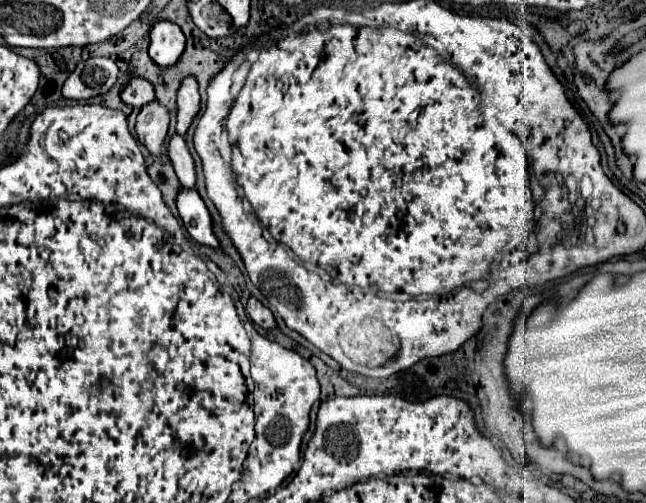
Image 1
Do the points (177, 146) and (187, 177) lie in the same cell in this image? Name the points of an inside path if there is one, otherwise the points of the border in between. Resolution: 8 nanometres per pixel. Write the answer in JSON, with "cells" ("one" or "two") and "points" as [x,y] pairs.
{"cells":"one","points":[[186,162]]}

